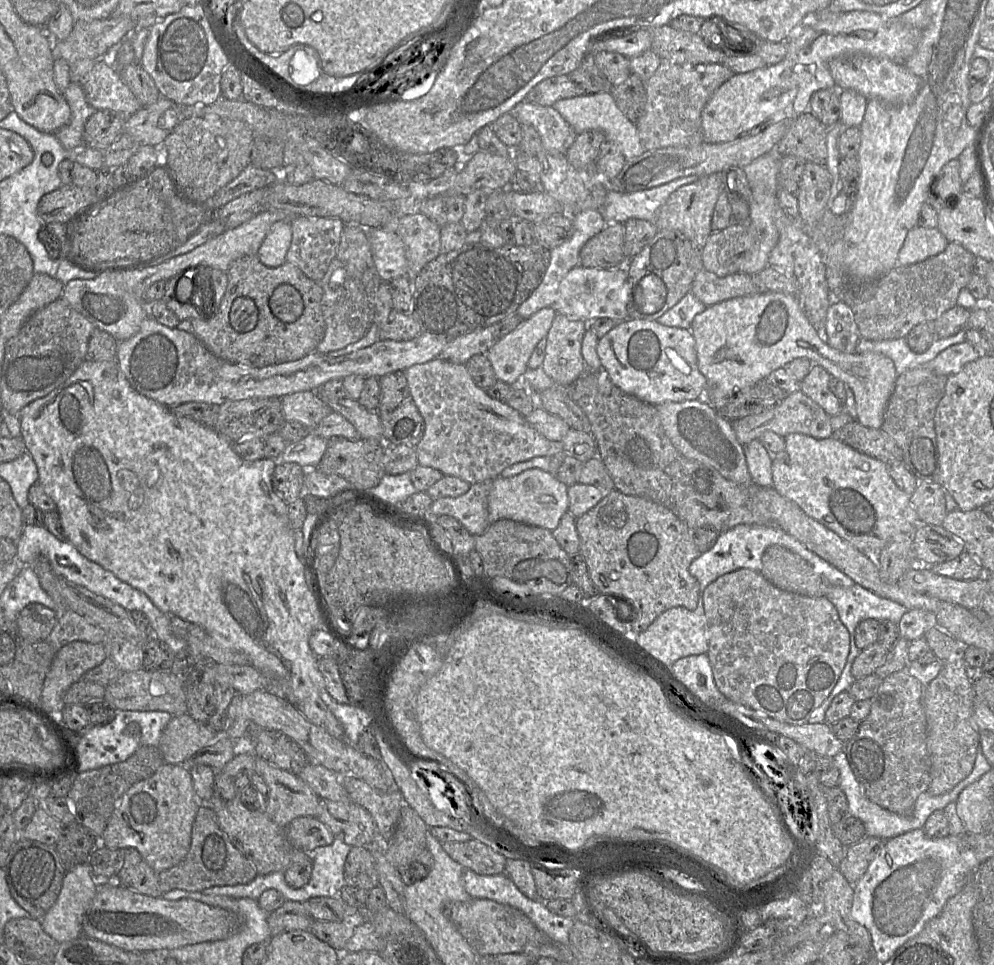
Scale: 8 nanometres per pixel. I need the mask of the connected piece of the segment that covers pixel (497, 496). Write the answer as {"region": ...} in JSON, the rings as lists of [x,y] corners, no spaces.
{"region":[[[533,468],[510,478],[498,476],[491,481],[488,495],[490,524],[508,519],[553,531],[558,527],[562,516],[568,512],[568,506],[568,486],[548,471]]]}

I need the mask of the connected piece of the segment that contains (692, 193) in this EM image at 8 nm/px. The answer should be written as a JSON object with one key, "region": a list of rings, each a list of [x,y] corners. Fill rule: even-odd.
{"region":[[[710,174],[674,191],[659,209],[654,220],[658,230],[676,230],[702,249],[711,235],[711,222],[716,202],[722,191],[720,174]]]}

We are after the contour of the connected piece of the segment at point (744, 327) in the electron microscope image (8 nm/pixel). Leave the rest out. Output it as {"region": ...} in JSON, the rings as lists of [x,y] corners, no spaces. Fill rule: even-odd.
{"region":[[[763,291],[757,294],[732,298],[711,306],[697,314],[690,328],[695,340],[699,371],[706,378],[706,387],[700,400],[713,408],[722,407],[737,391],[765,379],[774,370],[785,367],[796,358],[807,358],[824,368],[831,377],[841,380],[853,391],[856,403],[856,421],[862,426],[878,429],[883,424],[887,403],[893,393],[897,372],[893,361],[878,353],[846,354],[832,348],[806,315],[798,298],[780,292]]]}

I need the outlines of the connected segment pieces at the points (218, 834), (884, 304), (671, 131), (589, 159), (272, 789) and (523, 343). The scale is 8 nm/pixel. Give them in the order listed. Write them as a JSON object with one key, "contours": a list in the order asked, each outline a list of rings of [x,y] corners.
{"contours":[[[[201,804],[192,827],[191,845],[186,857],[176,866],[159,873],[162,893],[174,889],[202,892],[215,886],[235,886],[253,881],[258,872],[251,861],[230,841],[218,825],[215,812],[208,804]]],[[[950,242],[942,253],[927,260],[907,266],[897,264],[876,281],[875,293],[868,301],[852,308],[860,336],[871,341],[906,338],[918,324],[934,322],[957,305],[959,292],[973,276],[975,258],[960,244]]],[[[663,62],[645,82],[647,101],[644,113],[636,123],[641,144],[645,151],[667,147],[693,147],[704,142],[702,132],[702,110],[715,91],[728,81],[734,72],[722,64],[680,65]]],[[[585,131],[576,136],[574,143],[568,149],[568,162],[579,171],[593,169],[602,144],[606,141],[600,131]]],[[[260,757],[255,759],[254,770],[269,788],[264,812],[278,826],[286,828],[297,817],[317,817],[321,799],[298,775]]],[[[544,307],[526,318],[512,332],[502,336],[494,346],[486,354],[493,366],[497,379],[504,381],[510,385],[518,385],[521,383],[523,374],[528,368],[528,361],[542,338],[546,338],[552,322],[557,315],[557,311],[552,307]]]]}

